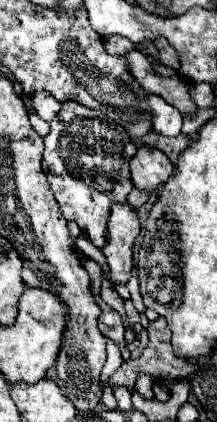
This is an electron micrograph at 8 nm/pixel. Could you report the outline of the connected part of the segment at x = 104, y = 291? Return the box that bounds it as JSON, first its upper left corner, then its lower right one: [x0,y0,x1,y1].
[101,279,129,329]

